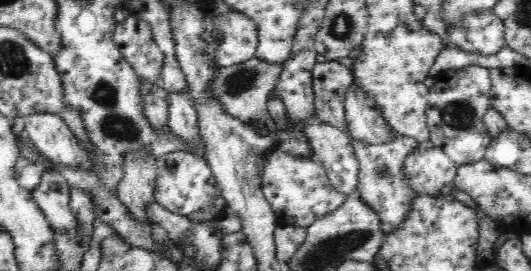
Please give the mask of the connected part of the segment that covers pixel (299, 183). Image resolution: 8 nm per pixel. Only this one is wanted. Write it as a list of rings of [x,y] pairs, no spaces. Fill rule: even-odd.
[[[277,150],[271,153],[263,170],[262,190],[281,226],[308,228],[314,221],[338,209],[348,198],[334,189],[320,164]]]

